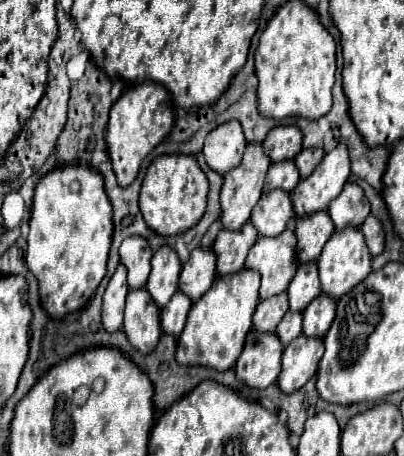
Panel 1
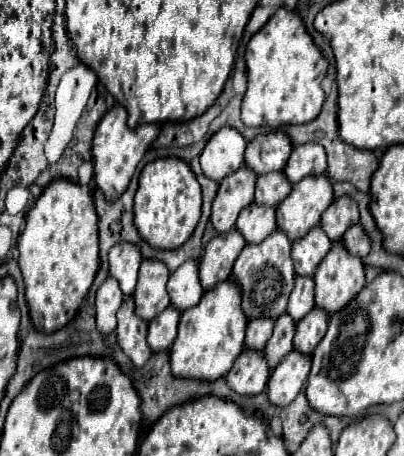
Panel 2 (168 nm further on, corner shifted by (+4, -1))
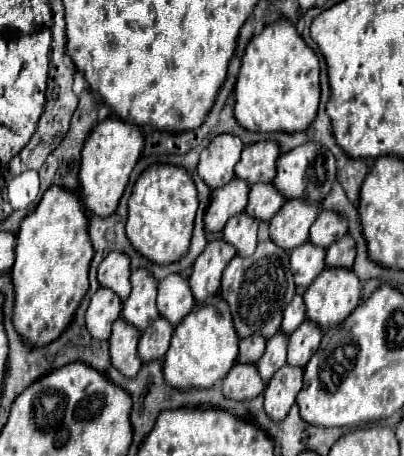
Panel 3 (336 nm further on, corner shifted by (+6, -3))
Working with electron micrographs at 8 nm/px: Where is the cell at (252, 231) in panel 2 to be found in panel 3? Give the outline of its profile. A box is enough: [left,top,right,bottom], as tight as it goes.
[223,212,263,256]

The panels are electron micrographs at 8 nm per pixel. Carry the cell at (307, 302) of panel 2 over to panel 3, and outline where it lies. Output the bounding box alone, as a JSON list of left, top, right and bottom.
[281,292,305,334]

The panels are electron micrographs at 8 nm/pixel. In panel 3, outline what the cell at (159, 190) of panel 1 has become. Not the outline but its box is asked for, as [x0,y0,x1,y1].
[127,164,197,264]

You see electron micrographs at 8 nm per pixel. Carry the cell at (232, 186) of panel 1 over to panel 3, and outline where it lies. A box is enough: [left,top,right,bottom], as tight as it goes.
[205,178,249,232]

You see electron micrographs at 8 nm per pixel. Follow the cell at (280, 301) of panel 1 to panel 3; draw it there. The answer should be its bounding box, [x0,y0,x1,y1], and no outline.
[239,334,265,364]

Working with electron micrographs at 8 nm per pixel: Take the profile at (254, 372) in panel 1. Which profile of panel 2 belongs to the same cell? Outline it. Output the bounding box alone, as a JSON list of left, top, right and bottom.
[225,350,269,396]

